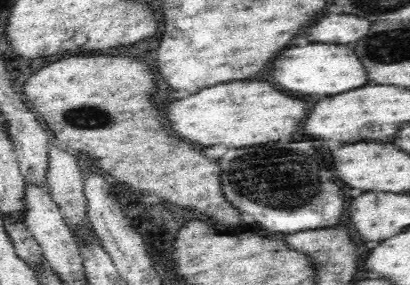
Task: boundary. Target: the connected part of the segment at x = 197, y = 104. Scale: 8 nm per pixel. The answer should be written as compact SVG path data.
M237 80L213 88L199 90L197 94L175 100L163 110L165 126L171 135L191 143L197 148L225 146L225 148L243 148L255 144L277 142L283 136L289 136L297 130L299 122L307 114L307 104L303 100L285 96L271 88L267 82L247 82Z

